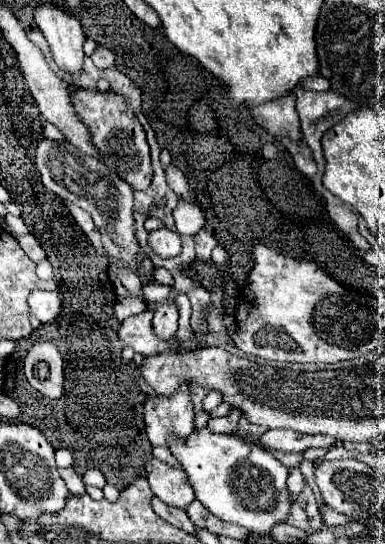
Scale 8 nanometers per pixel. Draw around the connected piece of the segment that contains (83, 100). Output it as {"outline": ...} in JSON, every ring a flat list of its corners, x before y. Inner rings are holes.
{"outline":[[77,89,77,97,73,97,73,107,77,109,77,115,89,127,93,143,105,155,107,167,113,169,133,189,147,189,151,183,151,177,153,177,149,143,147,143,141,123,129,109,123,96,115,95,111,91,101,93,97,89]]}

